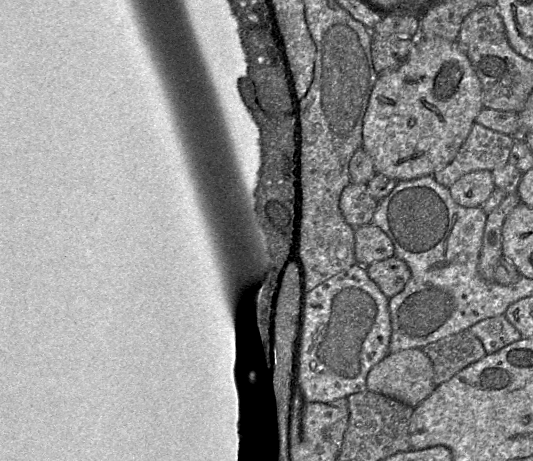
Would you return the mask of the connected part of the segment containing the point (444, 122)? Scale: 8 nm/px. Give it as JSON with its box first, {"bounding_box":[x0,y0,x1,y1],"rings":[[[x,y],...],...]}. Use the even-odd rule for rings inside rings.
{"bounding_box":[362,38,483,181],"rings":[[[418,38],[403,65],[378,74],[363,117],[362,131],[362,147],[372,158],[375,172],[397,181],[433,175],[454,159],[483,109],[482,85],[466,53],[458,40]]]}

